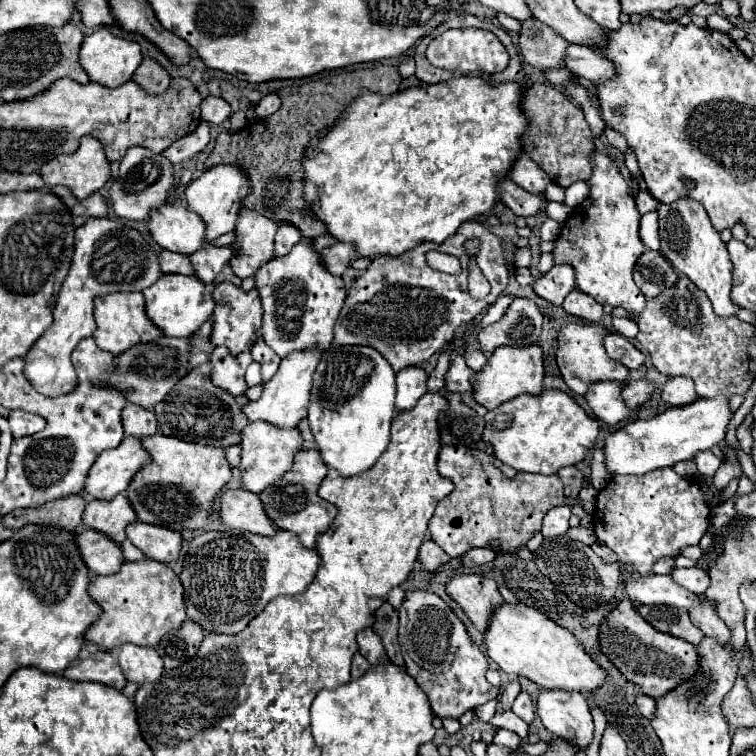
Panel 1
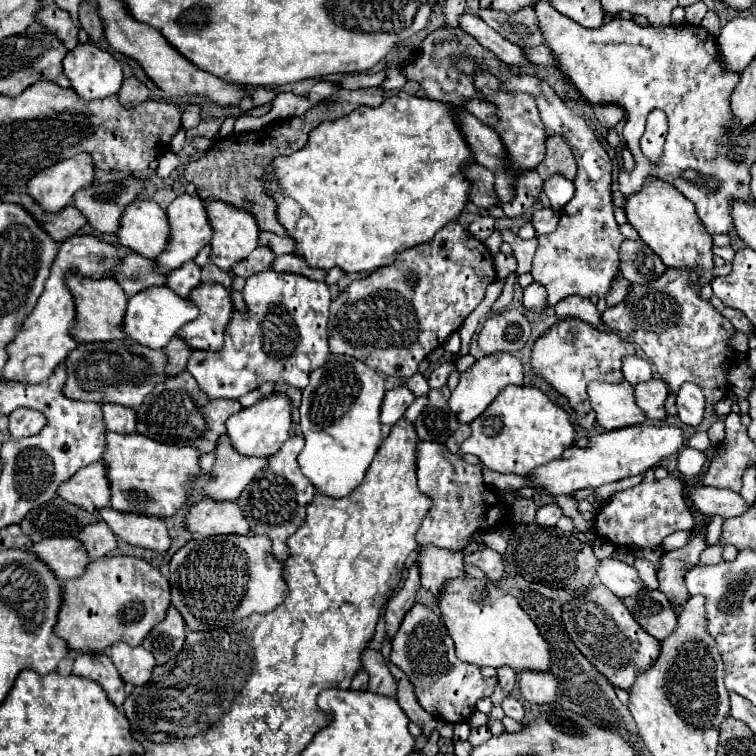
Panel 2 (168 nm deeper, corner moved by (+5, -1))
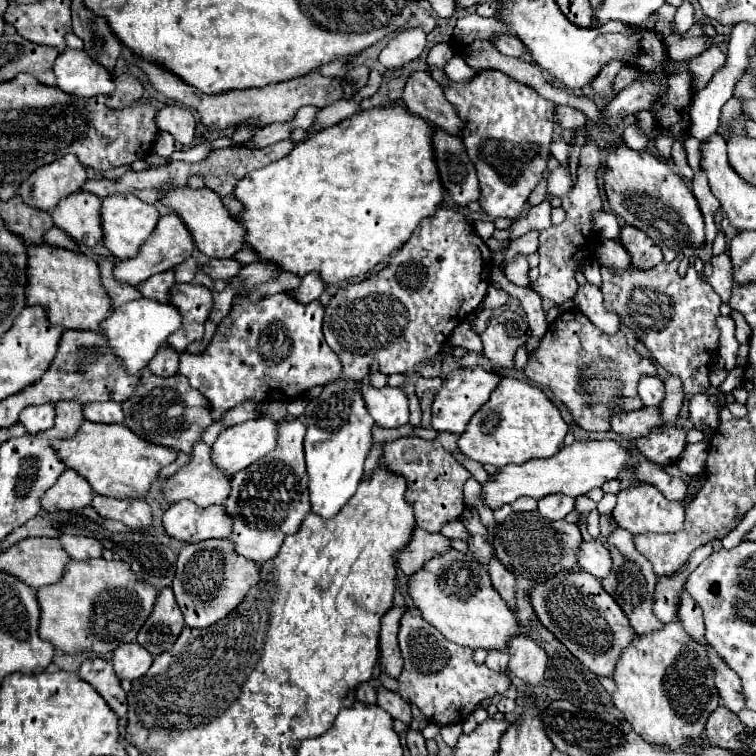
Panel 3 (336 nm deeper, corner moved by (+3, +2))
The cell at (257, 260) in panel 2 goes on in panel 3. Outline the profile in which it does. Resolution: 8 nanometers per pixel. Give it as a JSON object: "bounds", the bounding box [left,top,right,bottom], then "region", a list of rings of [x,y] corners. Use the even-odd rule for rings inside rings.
{"bounds":[202,259,240,281],"region":[[[210,259],[208,263],[202,265],[202,271],[206,275],[210,275],[212,279],[222,279],[222,281],[230,281],[238,271],[240,271],[240,263],[234,259]]]}

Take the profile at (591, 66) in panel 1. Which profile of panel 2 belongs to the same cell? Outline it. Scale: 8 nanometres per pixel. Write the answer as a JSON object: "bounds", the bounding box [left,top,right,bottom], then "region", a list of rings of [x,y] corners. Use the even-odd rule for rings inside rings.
{"bounds":[524,46,558,68],"region":[[[536,46],[536,48],[524,48],[524,54],[540,66],[550,66],[550,68],[558,68],[558,60],[556,56],[550,52],[548,46]]]}

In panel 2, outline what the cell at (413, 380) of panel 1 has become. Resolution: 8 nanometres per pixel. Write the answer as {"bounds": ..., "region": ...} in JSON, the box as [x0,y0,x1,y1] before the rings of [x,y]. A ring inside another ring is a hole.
{"bounds":[380,386,414,426],"region":[[[398,386],[386,392],[384,402],[382,402],[382,414],[380,414],[380,422],[392,426],[398,418],[404,416],[406,408],[414,402],[414,394],[410,388],[406,386]]]}

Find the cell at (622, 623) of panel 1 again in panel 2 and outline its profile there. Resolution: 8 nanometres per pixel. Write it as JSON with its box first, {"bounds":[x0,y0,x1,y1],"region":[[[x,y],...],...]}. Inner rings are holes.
{"bounds":[562,584,660,690],"region":[[[602,584],[588,590],[584,596],[570,600],[562,606],[564,626],[578,646],[578,650],[616,686],[622,690],[630,690],[636,676],[644,672],[644,668],[652,668],[656,656],[660,656],[660,640],[648,636],[640,624],[636,624],[634,616],[628,612],[624,602],[608,592]]]}

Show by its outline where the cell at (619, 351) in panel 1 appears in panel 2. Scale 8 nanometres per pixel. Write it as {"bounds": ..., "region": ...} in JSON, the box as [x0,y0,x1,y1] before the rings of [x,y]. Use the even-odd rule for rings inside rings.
{"bounds":[622,356,652,384],"region":[[[624,356],[622,360],[622,374],[630,384],[638,384],[638,382],[646,382],[652,378],[652,366],[650,362],[646,362],[640,356]]]}

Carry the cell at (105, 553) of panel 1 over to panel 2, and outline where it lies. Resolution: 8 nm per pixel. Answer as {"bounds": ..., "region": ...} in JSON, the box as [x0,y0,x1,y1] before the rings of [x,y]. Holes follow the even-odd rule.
{"bounds":[30,538,90,580],"region":[[[46,538],[30,548],[48,564],[58,580],[82,576],[84,566],[90,564],[86,548],[76,538]]]}

